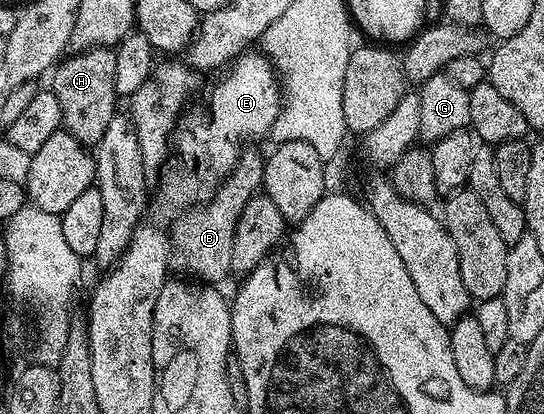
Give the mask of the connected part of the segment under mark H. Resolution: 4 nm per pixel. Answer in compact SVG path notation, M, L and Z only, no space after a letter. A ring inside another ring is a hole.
M99 46L97 48L85 49L74 52L60 60L50 74L51 92L61 104L62 128L78 142L88 147L98 146L101 137L112 119L117 115L115 101L118 100L116 91L116 69L117 59L115 49L110 46Z

